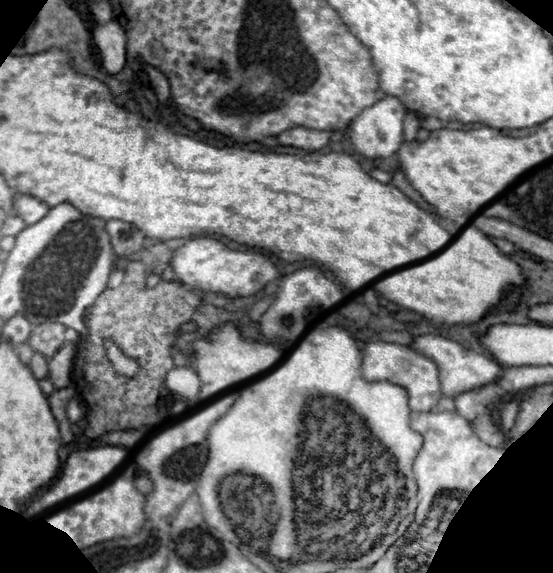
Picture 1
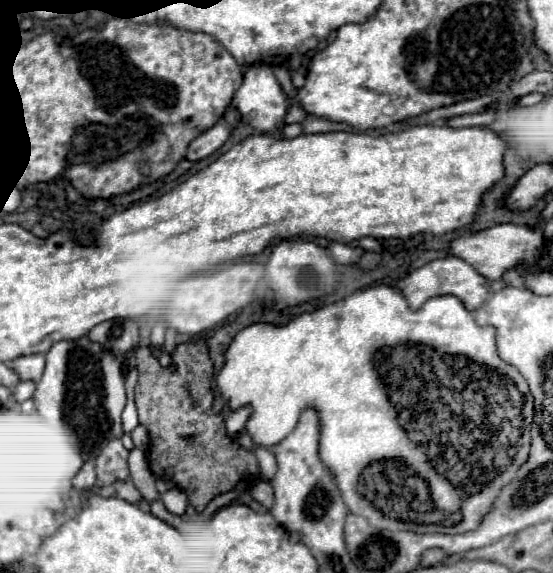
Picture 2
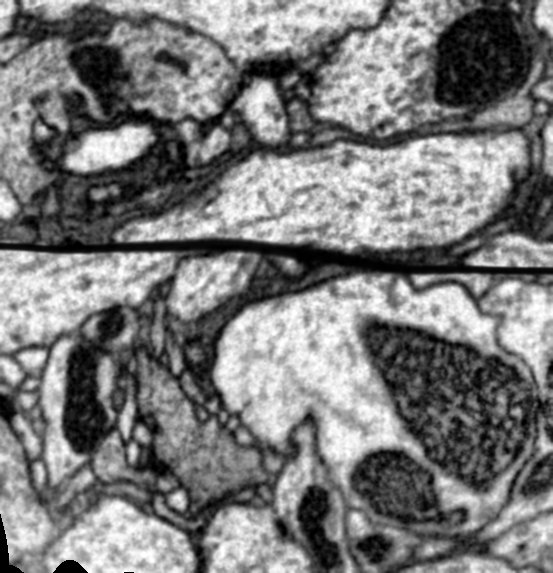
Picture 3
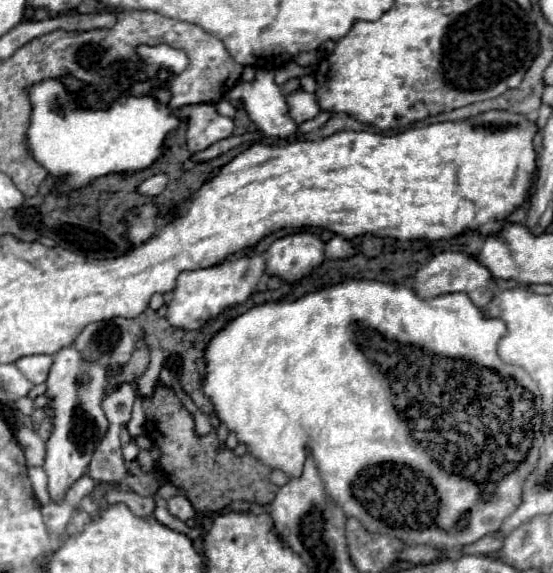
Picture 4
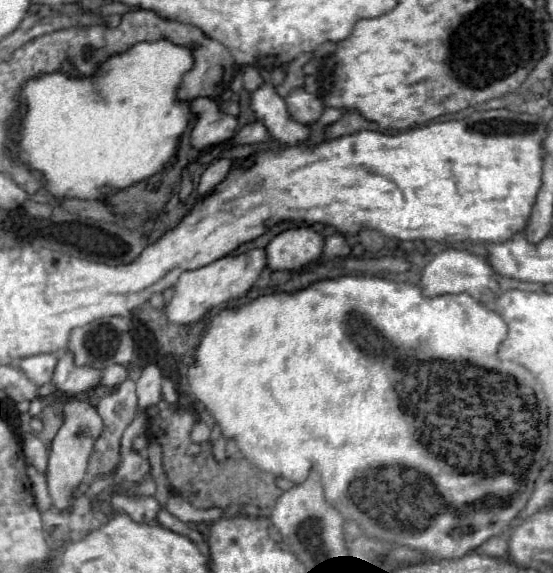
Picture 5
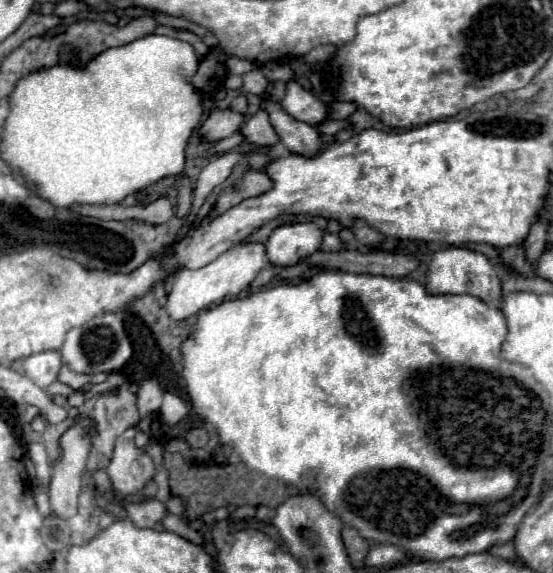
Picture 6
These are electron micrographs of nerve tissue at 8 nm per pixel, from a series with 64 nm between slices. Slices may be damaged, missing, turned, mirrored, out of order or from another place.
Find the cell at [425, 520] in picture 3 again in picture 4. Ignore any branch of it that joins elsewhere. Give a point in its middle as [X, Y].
[419, 444]

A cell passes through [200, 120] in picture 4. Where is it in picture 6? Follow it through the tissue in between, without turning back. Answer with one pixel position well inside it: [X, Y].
[222, 124]

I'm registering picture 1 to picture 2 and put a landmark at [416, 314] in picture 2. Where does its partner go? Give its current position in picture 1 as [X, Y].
[368, 381]

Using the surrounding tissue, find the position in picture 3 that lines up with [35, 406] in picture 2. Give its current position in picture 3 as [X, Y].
[35, 400]

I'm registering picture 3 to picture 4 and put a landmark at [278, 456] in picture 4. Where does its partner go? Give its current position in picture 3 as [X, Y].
[278, 448]

